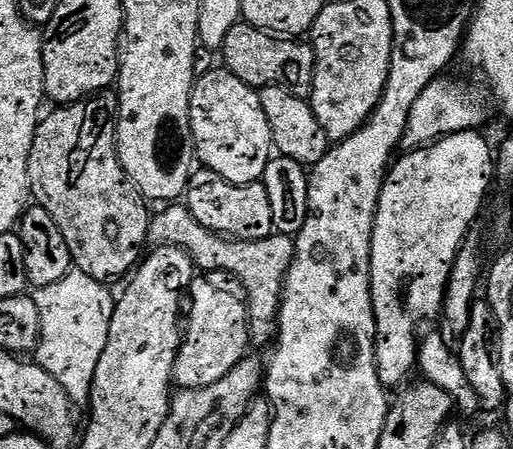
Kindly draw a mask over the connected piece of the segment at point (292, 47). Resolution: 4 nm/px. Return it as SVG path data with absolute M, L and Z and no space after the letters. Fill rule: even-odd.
M241 22L226 34L226 42L218 49L223 67L242 78L251 88L257 90L278 86L290 90L290 94L311 97L316 73L316 52L311 43L300 38L285 38L279 34L255 28L253 24ZM304 43L304 44L303 44ZM224 55L224 56L223 56Z

